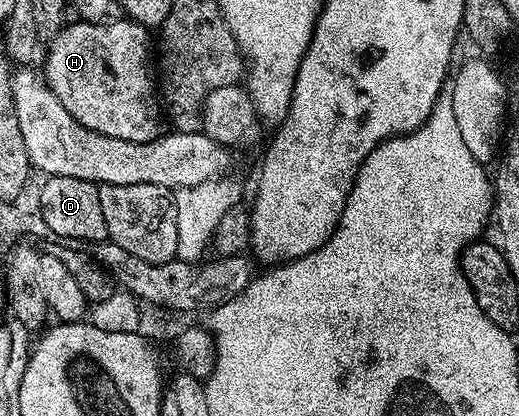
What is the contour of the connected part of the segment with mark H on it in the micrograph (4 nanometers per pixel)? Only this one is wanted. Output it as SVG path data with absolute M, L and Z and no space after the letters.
M123 17L120 21L116 21L112 25L92 25L91 23L83 23L81 21L71 22L63 27L61 33L56 38L49 40L47 49L44 51L44 59L46 55L46 71L44 70L44 78L46 84L52 89L52 93L56 95L60 101L60 105L64 105L64 109L68 109L68 113L72 113L72 117L80 125L87 127L89 131L95 131L101 135L108 137L116 137L120 141L132 141L133 143L151 143L154 139L159 138L163 134L164 128L164 111L160 106L160 91L156 86L156 71L152 66L152 35L147 28L141 23L135 23L129 17Z

